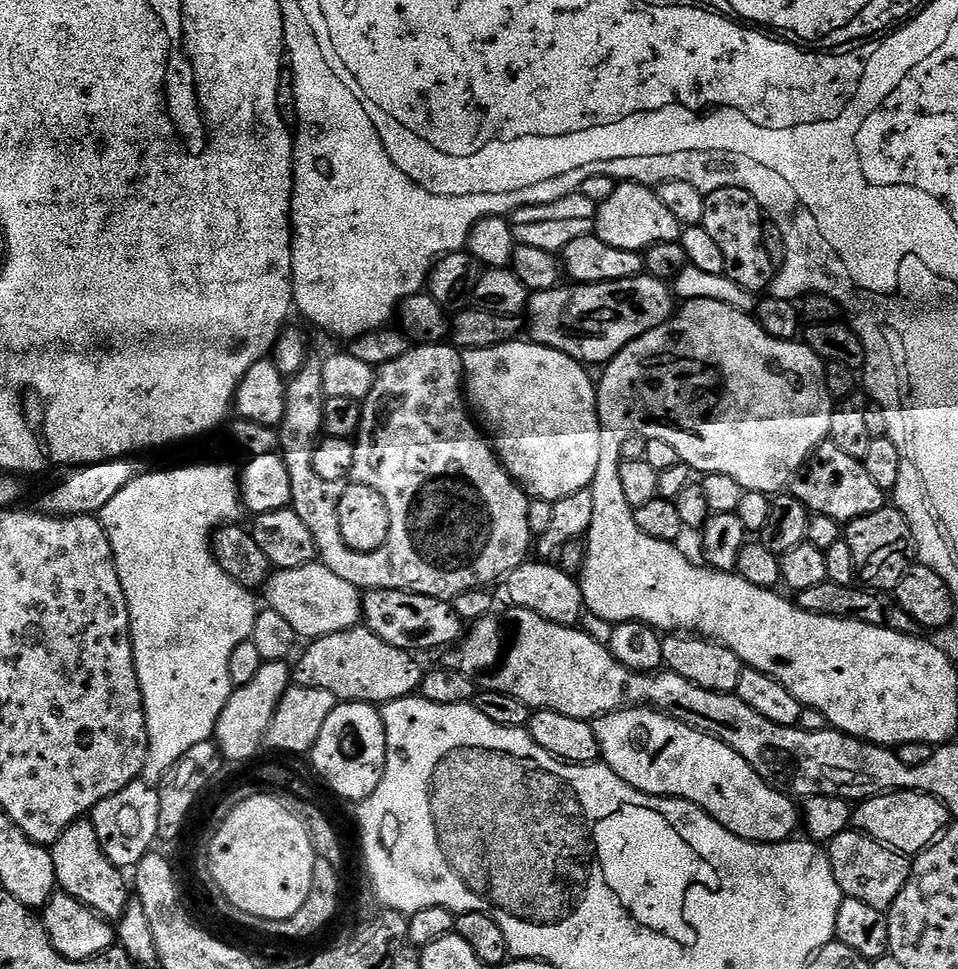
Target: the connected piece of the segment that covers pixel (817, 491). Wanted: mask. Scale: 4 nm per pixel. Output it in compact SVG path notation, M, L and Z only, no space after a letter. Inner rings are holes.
M825 442L812 453L806 470L801 471L790 485L791 495L803 502L812 514L826 514L841 522L857 520L859 516L874 514L874 510L885 507L886 494L866 474L863 460L850 458L846 450L840 450L831 442Z

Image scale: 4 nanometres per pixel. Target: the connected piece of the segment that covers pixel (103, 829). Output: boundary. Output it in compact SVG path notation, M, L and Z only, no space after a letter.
M138 779L92 809L90 819L94 834L98 834L98 846L102 846L102 854L106 854L116 868L135 869L142 858L153 851L155 844L152 843L158 840L159 797L159 791L151 783Z

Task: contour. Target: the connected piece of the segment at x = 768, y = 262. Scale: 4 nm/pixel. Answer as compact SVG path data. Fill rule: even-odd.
M719 188L713 192L707 193L704 197L706 210L702 213L702 227L706 234L722 250L722 258L726 262L724 267L724 276L732 279L738 287L744 292L760 292L771 289L772 280L778 271L777 265L773 264L770 254L766 254L766 246L762 238L762 230L766 223L766 217L760 208L758 202L746 192L746 190L736 188Z

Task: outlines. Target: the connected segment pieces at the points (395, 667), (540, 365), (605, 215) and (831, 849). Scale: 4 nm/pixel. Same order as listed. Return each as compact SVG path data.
M367 626L342 630L338 634L317 636L309 644L312 645L304 653L299 653L300 661L292 668L292 684L297 688L330 690L330 694L334 694L340 702L383 706L392 700L413 695L424 681L425 665L420 665L413 653L398 646L390 646L390 642L382 642L382 638L378 638L378 634L374 634Z
M524 338L489 348L469 348L463 353L462 359L463 389L467 403L473 413L480 412L483 431L490 437L501 464L529 497L537 500L561 500L566 498L566 494L578 494L578 490L591 488L594 473L598 470L602 438L600 419L596 413L597 385L587 378L583 364L570 358L565 352Z
M617 183L614 194L606 198L594 212L594 234L606 246L618 246L618 250L643 253L651 244L674 242L680 239L682 226L647 184Z
M849 830L836 837L844 838L844 844L827 841L826 851L840 891L847 899L866 902L866 906L874 906L874 910L887 913L894 898L898 898L898 894L906 886L908 875L912 873L909 857L903 852L887 848L865 832Z

